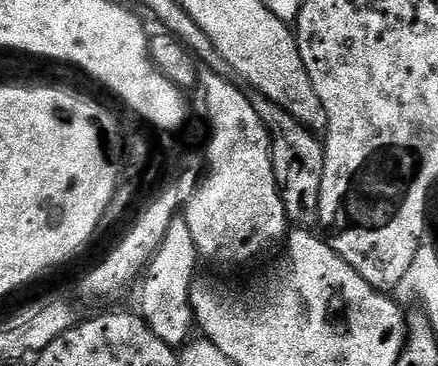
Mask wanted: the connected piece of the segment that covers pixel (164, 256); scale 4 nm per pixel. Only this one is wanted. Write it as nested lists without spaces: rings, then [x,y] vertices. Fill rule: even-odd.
[[[185,216],[172,218],[162,246],[156,250],[144,270],[140,316],[157,337],[175,347],[185,346],[191,340],[190,332],[195,332],[196,329],[194,308],[190,305],[190,289],[196,280],[194,272],[197,271],[198,264],[198,248],[196,243],[192,243],[192,231],[188,231]]]

